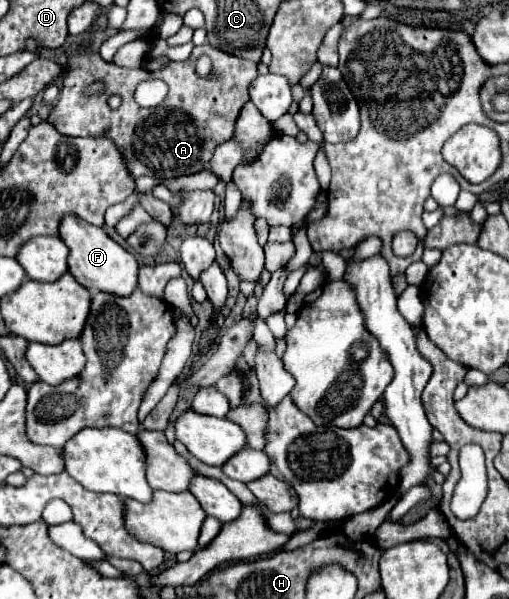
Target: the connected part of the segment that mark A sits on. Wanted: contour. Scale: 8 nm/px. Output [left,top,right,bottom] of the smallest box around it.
[47,44,257,176]

